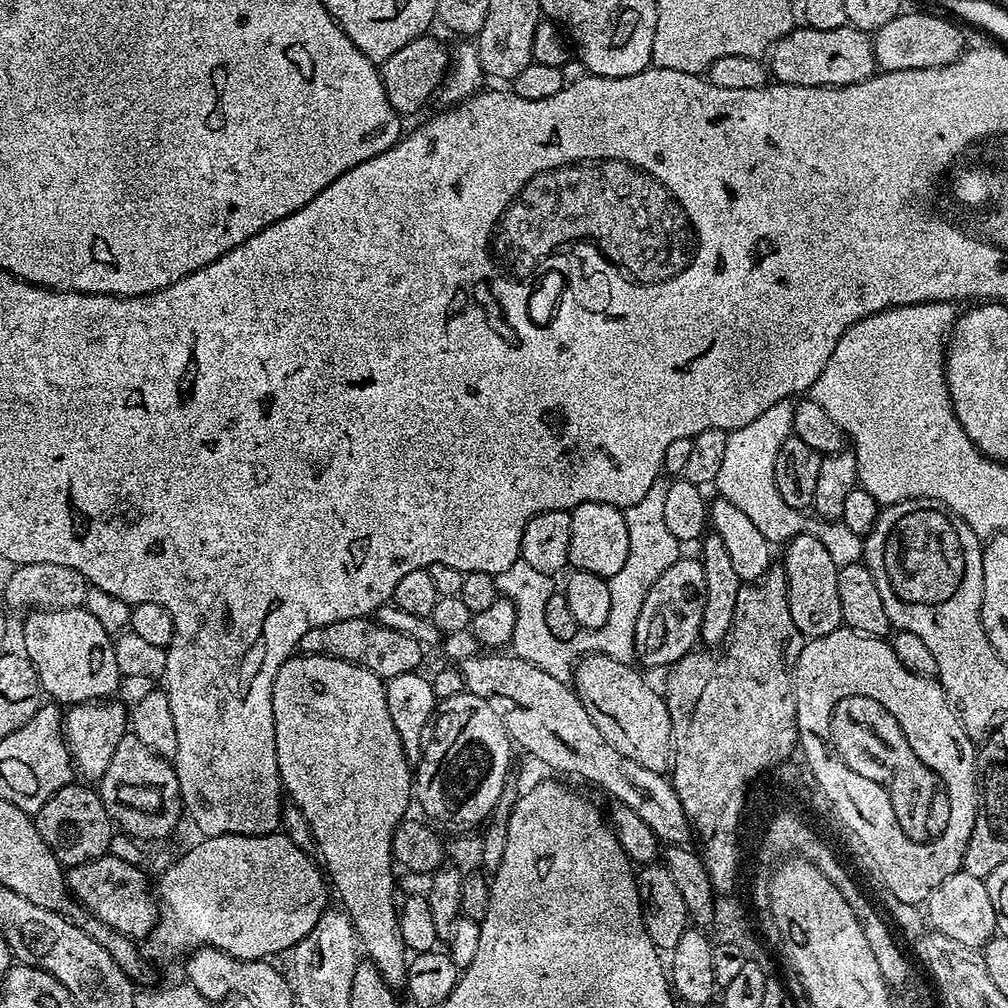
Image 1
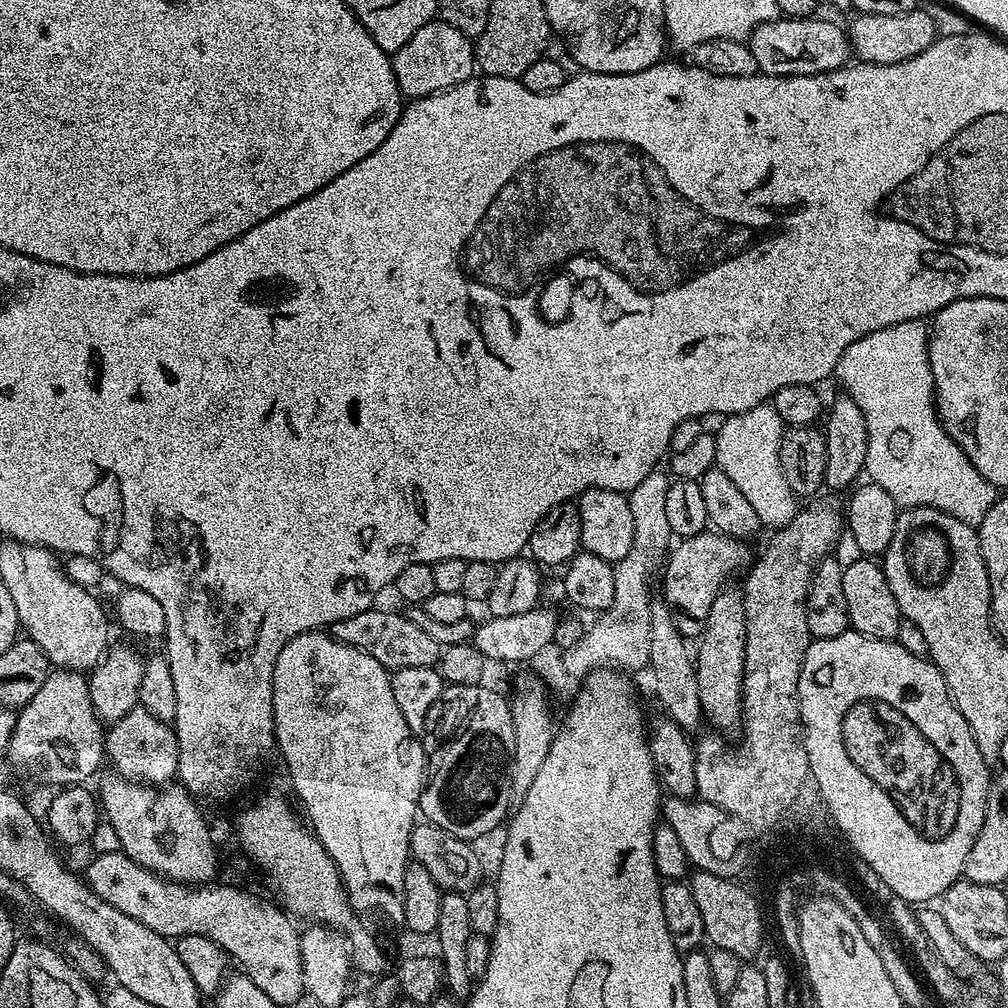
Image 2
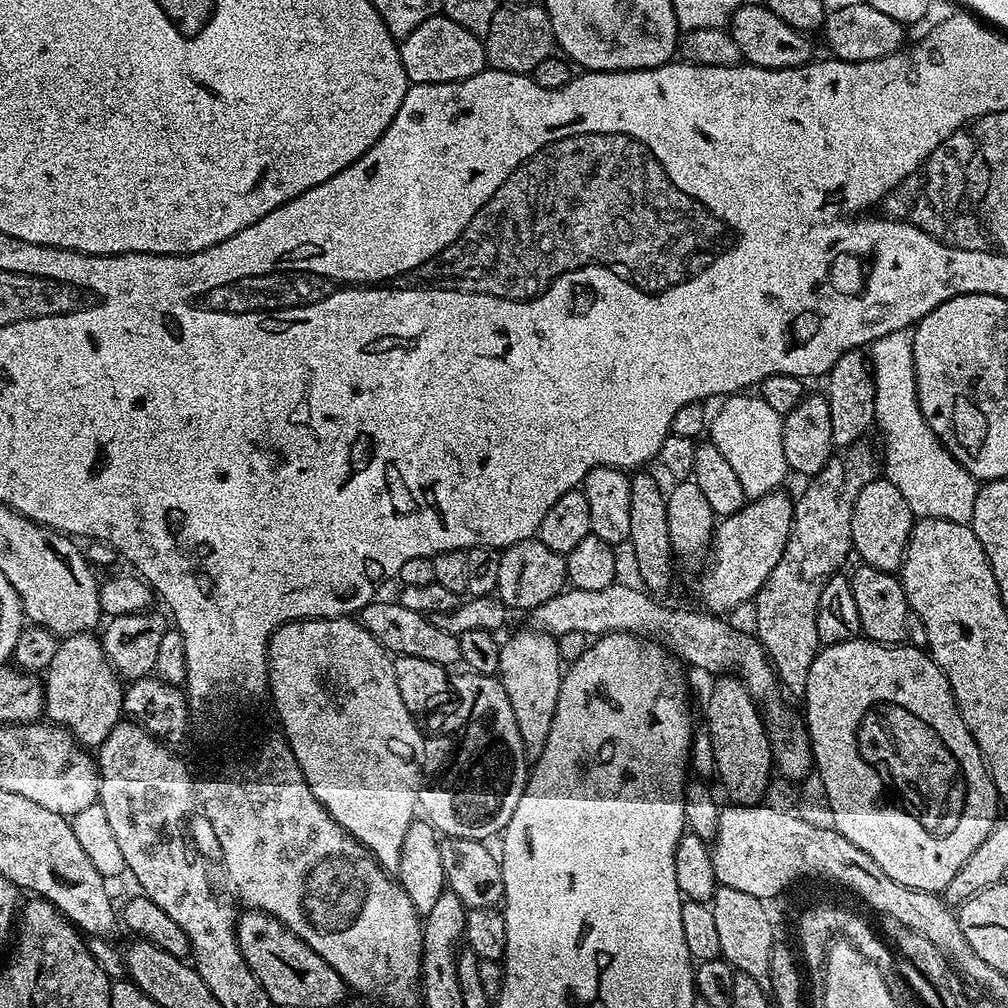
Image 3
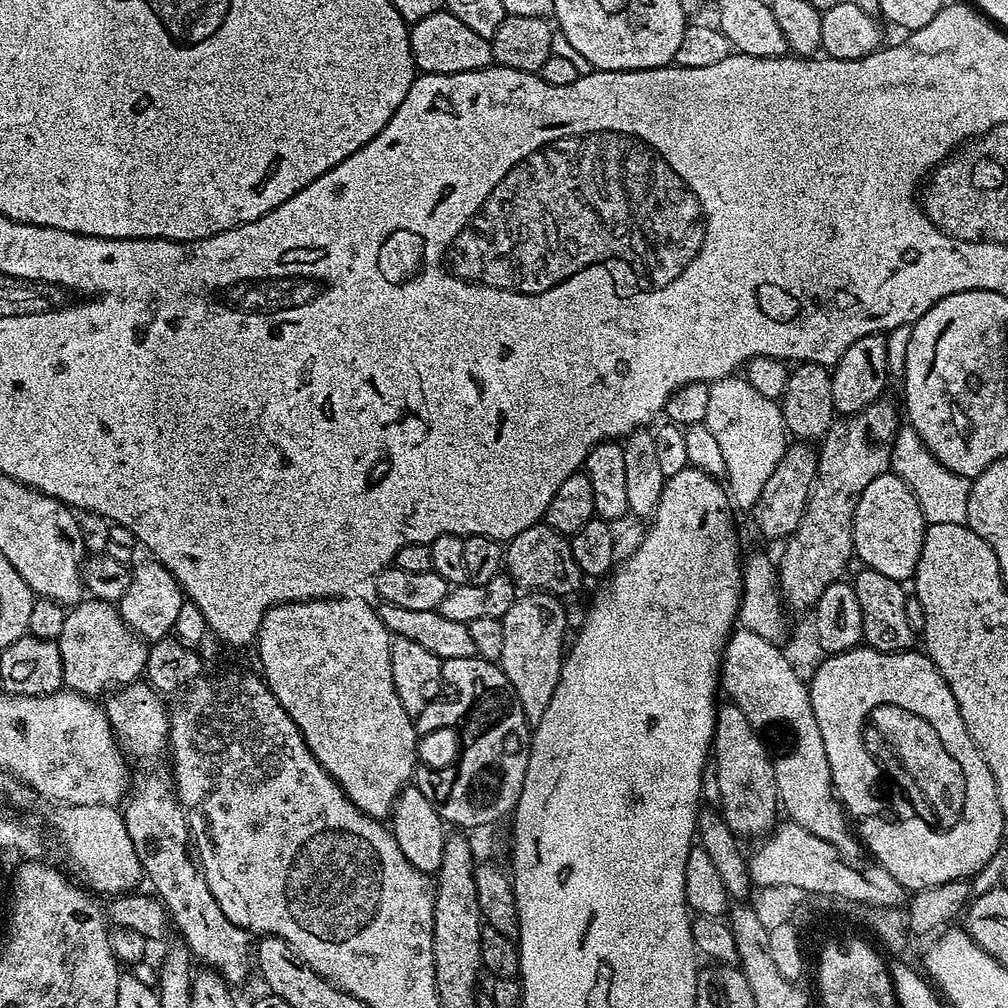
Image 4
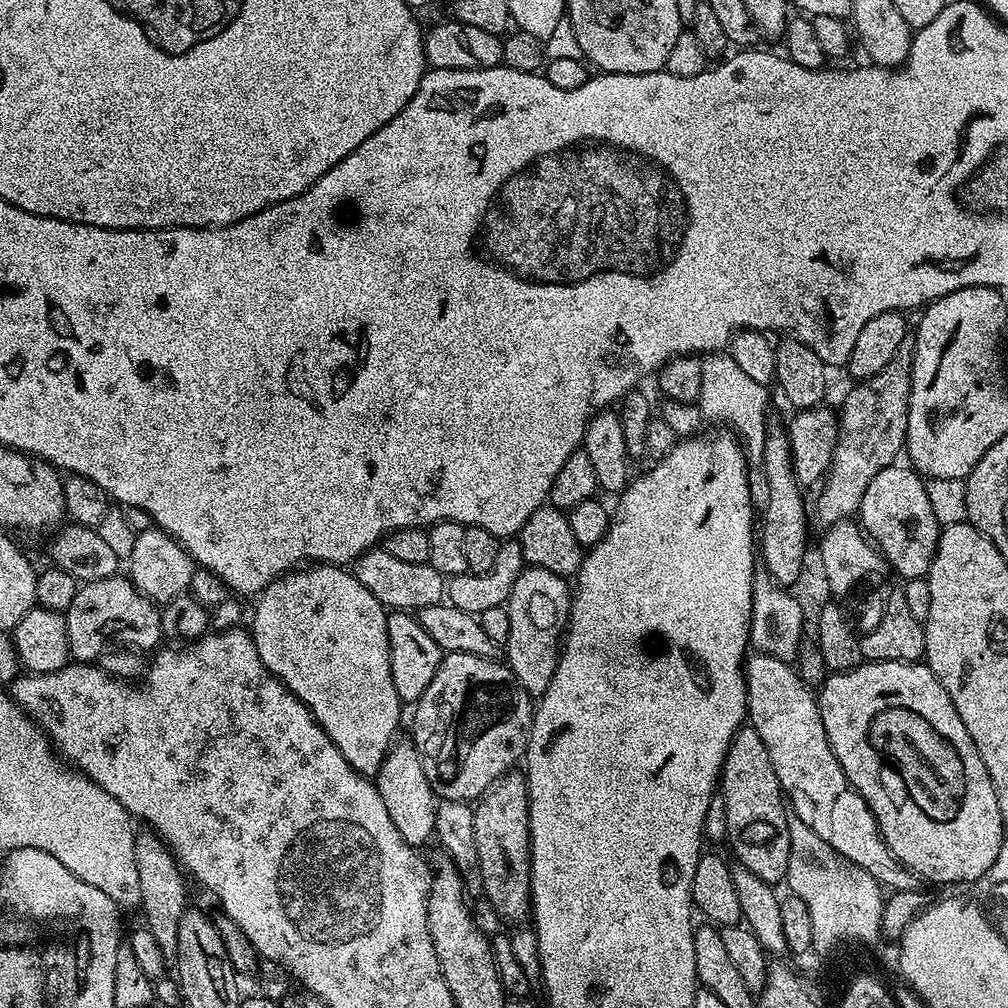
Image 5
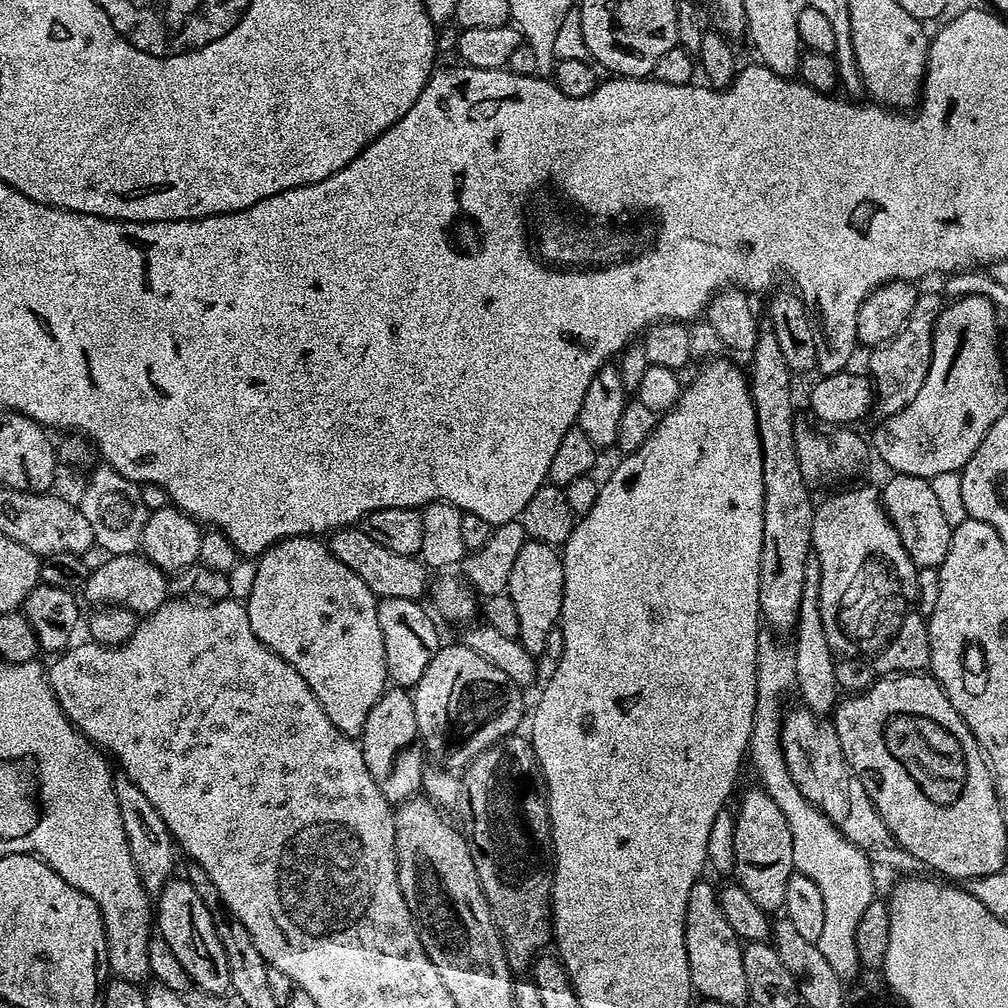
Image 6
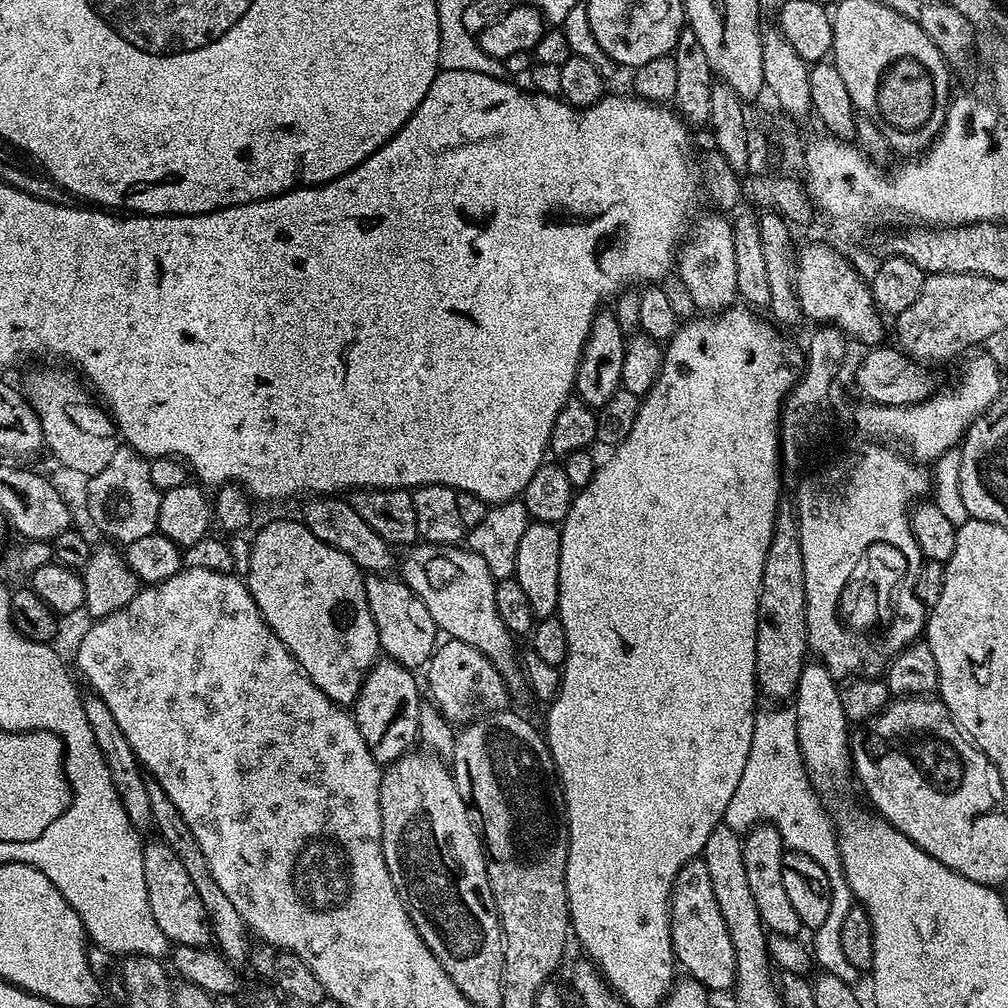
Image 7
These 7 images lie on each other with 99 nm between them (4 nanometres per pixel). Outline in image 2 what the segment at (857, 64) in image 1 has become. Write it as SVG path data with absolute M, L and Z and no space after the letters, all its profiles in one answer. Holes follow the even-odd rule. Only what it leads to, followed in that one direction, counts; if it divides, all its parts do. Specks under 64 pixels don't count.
M777 18L757 26L746 43L760 72L766 76L809 76L845 67L850 60L847 31L832 20L816 19Z

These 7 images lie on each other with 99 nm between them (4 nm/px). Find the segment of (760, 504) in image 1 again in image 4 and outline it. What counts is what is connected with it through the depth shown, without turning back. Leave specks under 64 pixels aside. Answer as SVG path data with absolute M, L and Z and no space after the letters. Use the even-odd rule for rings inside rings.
M740 374L711 381L708 389L710 399L703 424L714 434L726 461L726 488L731 503L751 510L762 494L762 486L766 486L770 474L774 474L774 466L784 457L786 429L780 419L780 404L758 394Z

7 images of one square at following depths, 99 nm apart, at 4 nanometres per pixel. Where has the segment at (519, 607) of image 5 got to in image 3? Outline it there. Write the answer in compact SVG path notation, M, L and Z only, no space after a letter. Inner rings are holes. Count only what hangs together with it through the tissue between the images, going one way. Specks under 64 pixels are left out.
M528 626L525 632L516 632L508 641L500 644L498 679L510 698L514 719L518 722L518 734L522 734L524 754L535 758L542 754L546 738L550 734L550 722L554 722L554 706L558 702L562 664L557 637Z

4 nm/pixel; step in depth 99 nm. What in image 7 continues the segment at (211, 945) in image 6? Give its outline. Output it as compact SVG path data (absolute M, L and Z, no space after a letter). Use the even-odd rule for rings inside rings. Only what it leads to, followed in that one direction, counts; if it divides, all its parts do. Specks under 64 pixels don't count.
M152 838L144 844L144 873L146 874L146 894L150 898L150 914L162 929L162 934L176 946L202 948L213 943L210 922L206 918L206 906L194 890L194 881L182 867L182 861L174 855L174 850L159 838Z

